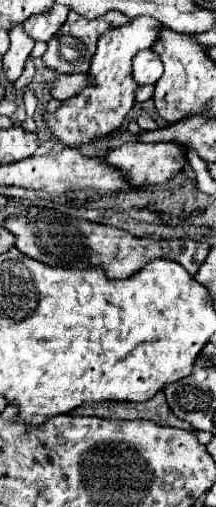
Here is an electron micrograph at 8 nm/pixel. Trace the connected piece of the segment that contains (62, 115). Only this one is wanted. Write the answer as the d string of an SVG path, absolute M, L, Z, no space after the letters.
M139 16L125 26L101 34L97 42L97 52L89 68L91 74L89 86L83 88L77 96L65 100L57 112L45 114L47 126L55 142L61 142L65 146L81 146L87 144L89 140L95 140L97 136L111 134L123 126L127 112L135 104L135 92L137 92L137 82L133 80L131 74L131 60L139 50L153 46L153 42L159 36L159 28L161 28L159 20L153 20L149 16Z

